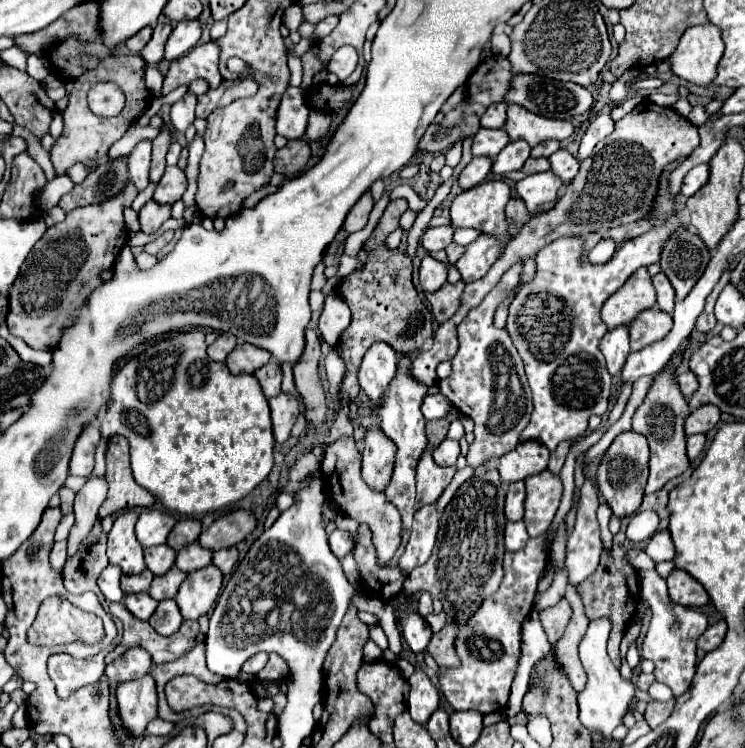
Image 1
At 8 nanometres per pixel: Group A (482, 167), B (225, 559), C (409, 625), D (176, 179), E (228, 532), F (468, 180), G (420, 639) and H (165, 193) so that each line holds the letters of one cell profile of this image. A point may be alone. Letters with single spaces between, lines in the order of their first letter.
A F
B
C G
D H
E

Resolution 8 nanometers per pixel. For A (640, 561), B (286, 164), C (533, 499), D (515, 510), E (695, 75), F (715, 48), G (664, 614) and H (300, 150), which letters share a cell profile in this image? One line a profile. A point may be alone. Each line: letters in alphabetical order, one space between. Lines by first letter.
A
B H
C
D
E F
G

